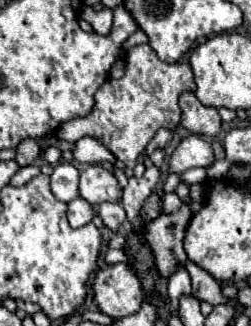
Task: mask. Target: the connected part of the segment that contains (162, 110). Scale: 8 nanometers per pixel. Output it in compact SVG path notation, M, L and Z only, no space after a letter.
M135 45L125 57L125 75L117 81L105 81L95 93L95 107L91 115L63 123L57 129L59 139L75 143L81 137L95 137L103 143L117 161L133 169L149 139L159 129L175 131L181 119L177 99L183 91L195 89L193 73L187 63L165 63L149 45Z

